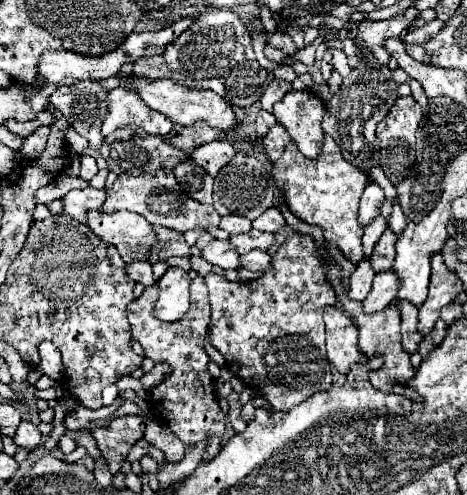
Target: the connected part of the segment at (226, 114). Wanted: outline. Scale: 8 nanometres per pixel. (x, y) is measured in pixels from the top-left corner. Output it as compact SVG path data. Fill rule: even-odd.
M129 74L129 76L111 76L109 80L99 80L101 88L105 90L113 90L117 86L121 88L127 88L127 90L135 90L137 96L141 96L141 100L155 112L161 112L165 114L173 124L195 124L195 122L201 122L205 120L211 128L221 128L221 132L227 132L227 130L233 130L237 126L237 118L235 118L235 112L233 112L233 106L217 96L215 92L211 90L191 90L191 88L185 88L173 80L145 80L143 76L135 76L135 74Z

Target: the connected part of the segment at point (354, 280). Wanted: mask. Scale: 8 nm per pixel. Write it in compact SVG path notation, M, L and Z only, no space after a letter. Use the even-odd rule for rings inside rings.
M363 258L349 278L349 298L365 300L371 291L375 272L369 259Z

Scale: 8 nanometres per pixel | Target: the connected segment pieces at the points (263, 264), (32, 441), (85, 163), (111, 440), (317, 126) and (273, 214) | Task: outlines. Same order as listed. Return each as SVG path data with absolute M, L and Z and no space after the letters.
M253 250L241 256L241 268L247 268L251 272L267 272L269 264L271 264L271 256L261 250Z
M23 420L17 428L17 434L13 436L13 442L19 446L19 448L25 448L27 452L35 450L39 444L41 444L41 432L37 430L37 426L29 420Z
M81 156L79 160L81 160L81 172L79 172L79 176L85 178L85 180L91 180L97 174L97 170L99 170L97 164L95 164L95 158L93 156Z
M133 414L91 428L91 434L97 440L101 456L105 458L111 474L117 474L121 470L121 464L125 462L129 448L139 438L143 438L143 430L145 430L145 418Z
M289 90L283 100L275 104L275 118L291 134L299 150L311 160L317 158L323 144L323 120L325 106L309 90Z
M273 206L269 210L265 210L259 218L253 220L253 228L255 230L265 230L265 232L279 232L285 226L285 218L281 216L281 212Z

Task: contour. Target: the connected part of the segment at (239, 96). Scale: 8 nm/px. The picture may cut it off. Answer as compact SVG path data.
M245 60L245 62L237 64L225 78L225 94L227 94L225 98L233 106L249 108L261 98L267 78L269 78L269 72L265 68L261 68L261 64L257 60L253 60L253 62Z

